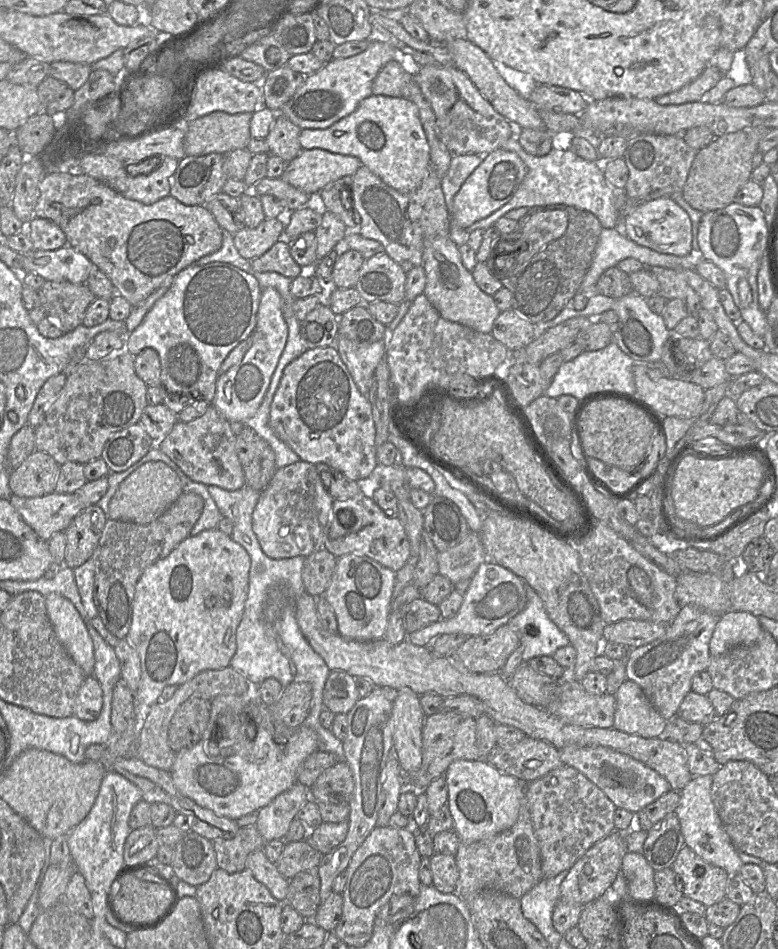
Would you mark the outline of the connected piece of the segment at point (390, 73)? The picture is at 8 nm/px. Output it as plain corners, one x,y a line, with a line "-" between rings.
392,60
382,67
374,79
372,94
409,98
410,84
414,79
400,63

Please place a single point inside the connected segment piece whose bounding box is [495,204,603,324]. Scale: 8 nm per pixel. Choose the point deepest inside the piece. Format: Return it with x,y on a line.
547,284

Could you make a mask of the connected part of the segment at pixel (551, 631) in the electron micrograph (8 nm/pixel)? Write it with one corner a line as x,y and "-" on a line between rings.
526,583
525,587
526,606
507,623
520,638
523,663
538,656
553,656
558,648
570,644
566,634
549,618
540,596

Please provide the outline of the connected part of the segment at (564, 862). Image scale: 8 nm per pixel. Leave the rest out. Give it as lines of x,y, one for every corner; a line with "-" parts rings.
562,765
526,783
526,801
540,845
543,878
569,871
593,845
615,830
615,804
582,772
571,766

